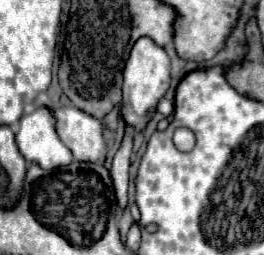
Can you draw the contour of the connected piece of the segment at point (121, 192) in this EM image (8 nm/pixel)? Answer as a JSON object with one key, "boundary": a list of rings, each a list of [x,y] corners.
{"boundary":[[[125,128],[125,138],[121,148],[117,150],[111,166],[111,180],[115,188],[115,198],[117,198],[117,214],[123,214],[127,208],[127,184],[129,184],[129,156],[131,156],[131,144],[133,144],[133,128]]]}

